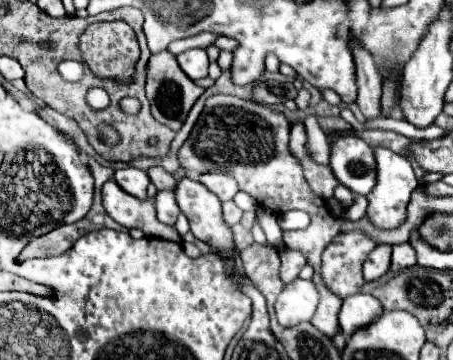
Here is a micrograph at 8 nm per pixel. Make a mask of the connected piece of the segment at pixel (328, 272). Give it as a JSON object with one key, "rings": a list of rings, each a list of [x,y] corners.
{"rings":[[[353,232],[339,234],[322,256],[321,276],[327,288],[335,292],[339,298],[347,298],[359,292],[359,288],[365,282],[361,264],[375,248],[375,242],[369,236],[355,232],[355,238],[351,238],[349,234]]]}

